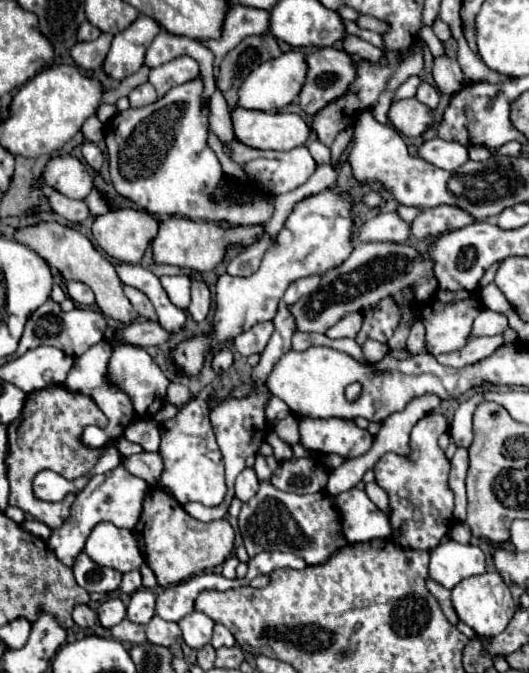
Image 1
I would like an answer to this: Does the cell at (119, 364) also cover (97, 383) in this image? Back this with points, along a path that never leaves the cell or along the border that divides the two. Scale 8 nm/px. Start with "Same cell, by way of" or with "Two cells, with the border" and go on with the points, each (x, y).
Two cells, with the border (113, 343), (112, 356), (108, 361), (106, 377), (110, 385), (114, 385), (116, 389), (121, 389), (130, 397), (133, 405)

